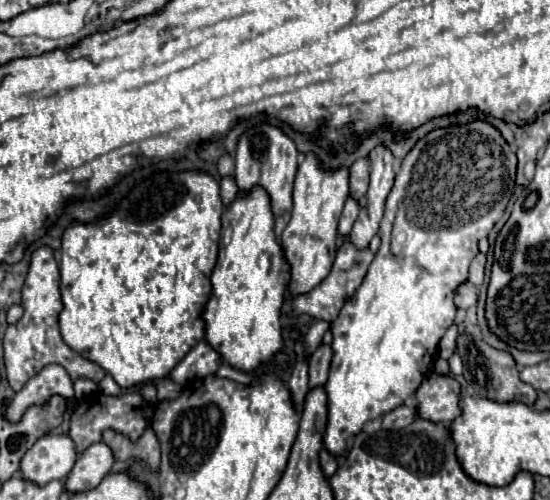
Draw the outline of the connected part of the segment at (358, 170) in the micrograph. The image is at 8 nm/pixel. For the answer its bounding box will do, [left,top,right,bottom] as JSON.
[350,157,370,199]

